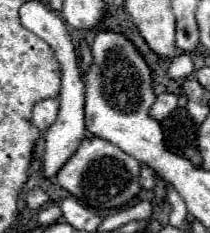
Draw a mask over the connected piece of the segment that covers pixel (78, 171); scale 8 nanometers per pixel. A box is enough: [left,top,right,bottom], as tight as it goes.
[56,137,140,209]

